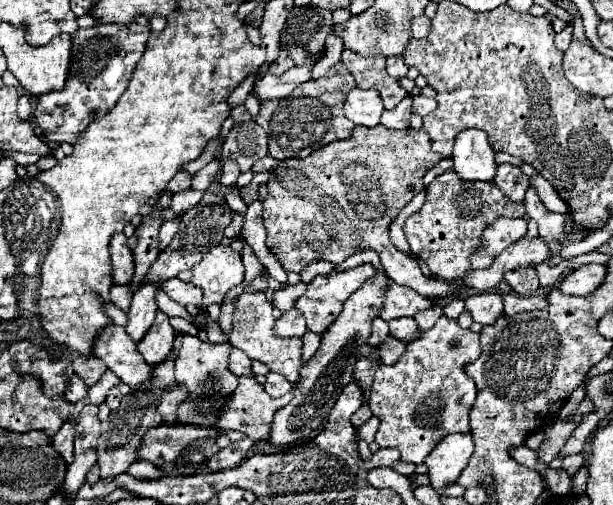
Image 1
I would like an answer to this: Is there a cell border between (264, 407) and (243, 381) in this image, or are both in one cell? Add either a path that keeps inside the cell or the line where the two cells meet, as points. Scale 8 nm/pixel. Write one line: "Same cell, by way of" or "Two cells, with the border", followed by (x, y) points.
Same cell, by way of (257, 394)

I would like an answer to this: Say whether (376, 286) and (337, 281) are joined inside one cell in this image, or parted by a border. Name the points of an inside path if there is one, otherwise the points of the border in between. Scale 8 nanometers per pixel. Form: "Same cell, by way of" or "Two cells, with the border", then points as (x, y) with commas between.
Two cells, with the border (333, 321), (340, 315), (344, 302), (356, 290), (359, 290), (366, 280), (375, 276), (375, 268), (370, 263), (360, 264), (349, 270), (336, 270)

